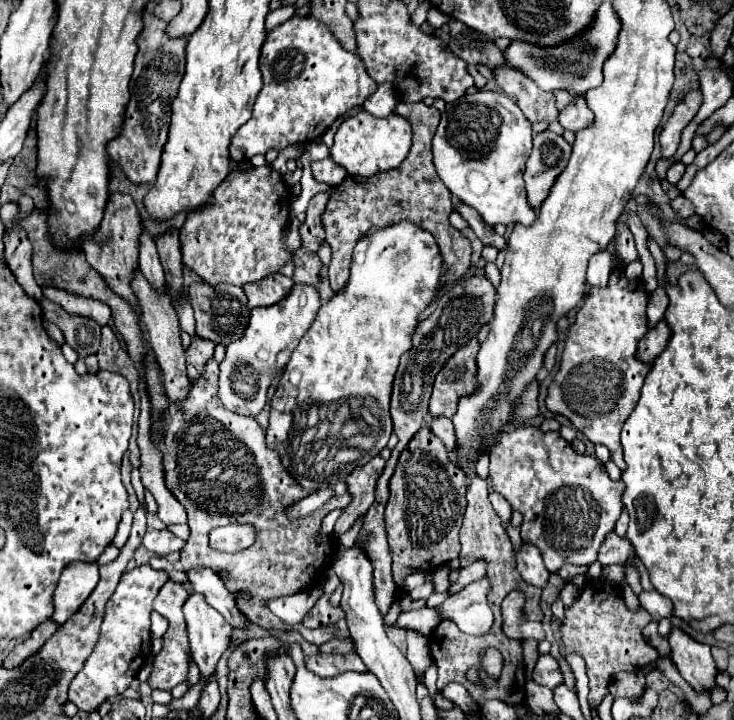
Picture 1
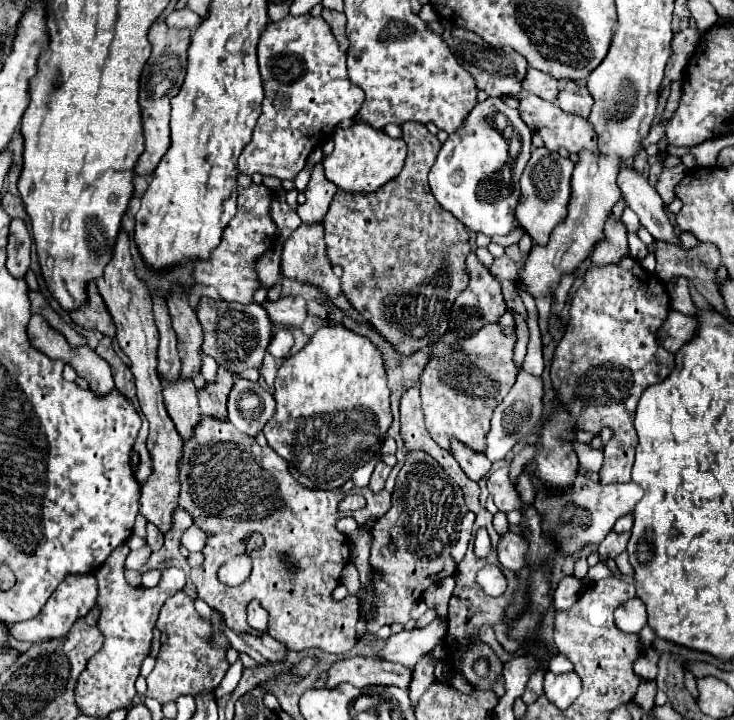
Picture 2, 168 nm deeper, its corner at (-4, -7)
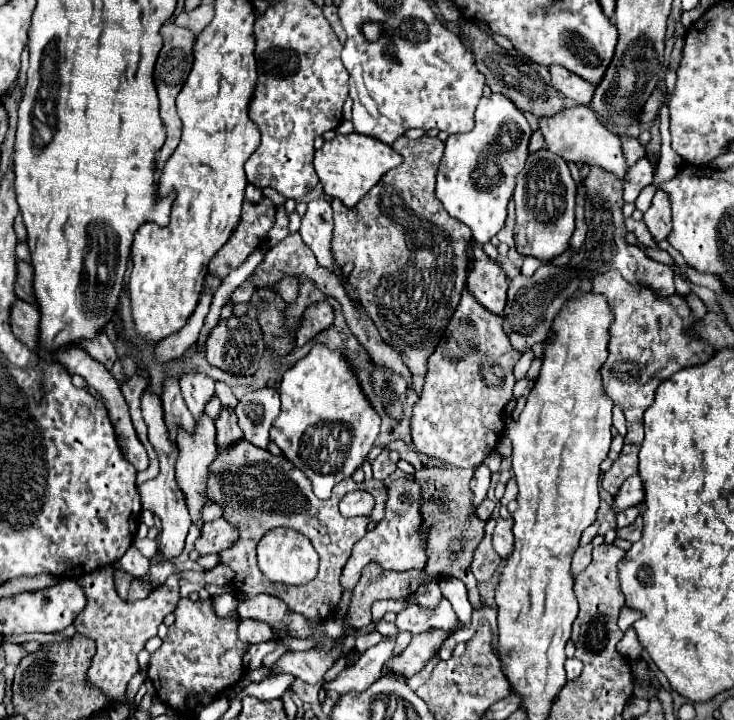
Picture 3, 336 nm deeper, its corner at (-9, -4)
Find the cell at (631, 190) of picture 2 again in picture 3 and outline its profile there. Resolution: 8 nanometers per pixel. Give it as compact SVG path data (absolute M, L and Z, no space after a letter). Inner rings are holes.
M585 105L565 107L563 111L551 115L551 119L539 119L539 131L545 137L547 149L555 151L565 161L575 161L575 163L587 163L587 165L601 167L601 169L613 173L621 183L625 181L629 165L627 165L627 159L623 155L621 139L597 119L593 109L589 109Z

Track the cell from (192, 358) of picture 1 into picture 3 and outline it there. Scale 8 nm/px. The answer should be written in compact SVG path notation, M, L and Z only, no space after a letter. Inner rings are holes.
M221 407L221 413L215 417L215 427L217 427L217 443L221 447L231 445L235 441L239 441L243 437L239 425L237 425L237 417L233 411Z

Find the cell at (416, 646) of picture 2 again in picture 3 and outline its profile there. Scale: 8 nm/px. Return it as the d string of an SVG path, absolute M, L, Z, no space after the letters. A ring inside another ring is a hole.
M385 637L377 645L369 647L349 669L343 669L335 681L327 683L327 689L337 693L365 691L373 681L379 679L379 671L391 659L395 649L395 637Z

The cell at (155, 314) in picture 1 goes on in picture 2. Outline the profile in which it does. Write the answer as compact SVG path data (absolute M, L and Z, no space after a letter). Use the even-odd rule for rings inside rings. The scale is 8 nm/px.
M182 380L174 382L174 386L170 386L170 382L162 382L162 386L164 386L166 410L174 422L180 438L186 442L188 438L192 438L192 434L194 434L192 430L202 420L196 388L192 382L182 382Z

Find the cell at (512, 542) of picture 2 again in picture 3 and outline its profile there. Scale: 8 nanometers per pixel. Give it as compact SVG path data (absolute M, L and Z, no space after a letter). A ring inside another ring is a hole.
M497 519L497 527L493 531L493 549L503 559L507 559L507 555L511 555L511 547L515 543L511 527L513 527L513 519Z

